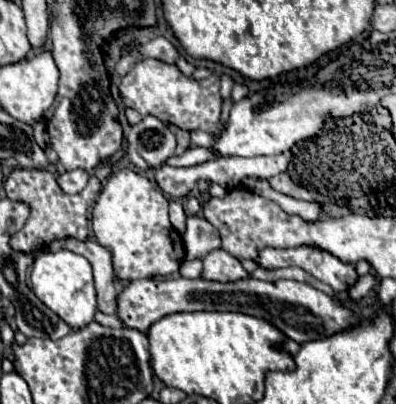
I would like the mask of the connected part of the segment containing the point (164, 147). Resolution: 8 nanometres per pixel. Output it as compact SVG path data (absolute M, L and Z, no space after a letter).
M144 117L138 125L134 125L126 137L126 143L128 159L140 171L162 167L176 149L174 133L156 117Z

